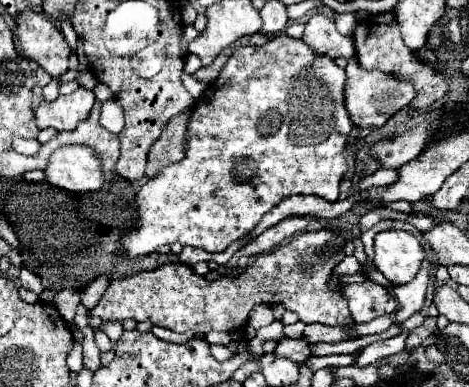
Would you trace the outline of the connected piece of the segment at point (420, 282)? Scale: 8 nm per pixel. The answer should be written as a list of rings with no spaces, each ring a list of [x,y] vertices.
[[[423,261],[419,275],[415,277],[415,281],[409,281],[407,285],[399,287],[391,287],[393,289],[393,297],[399,303],[399,311],[397,315],[393,315],[393,325],[403,323],[407,317],[411,317],[413,313],[417,313],[423,303],[425,303],[425,291],[427,291],[427,283],[429,283],[429,261]]]

